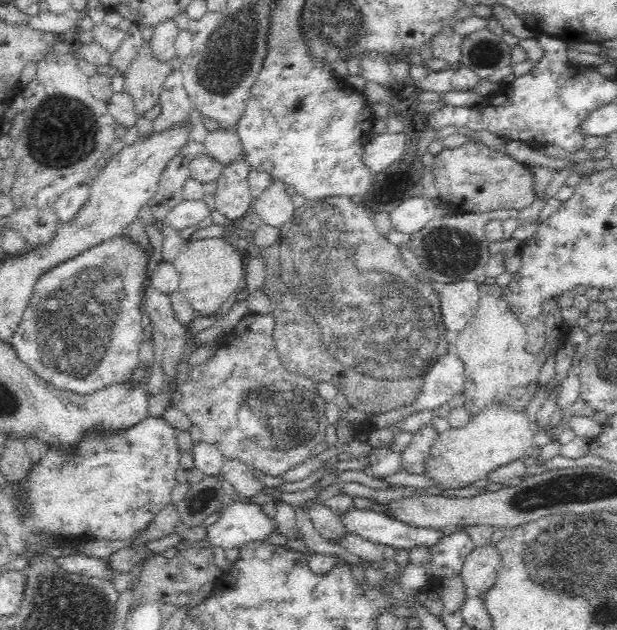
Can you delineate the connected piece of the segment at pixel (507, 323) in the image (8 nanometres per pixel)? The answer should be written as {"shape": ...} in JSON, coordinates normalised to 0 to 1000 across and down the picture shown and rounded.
{"shape":[[[781,449],[776,454],[776,476],[770,502],[760,514],[742,529],[742,538],[736,549],[741,565],[754,578],[752,589],[755,602],[749,619],[747,641],[760,652],[763,660],[776,657],[793,640],[818,640],[835,652],[851,652],[874,610],[874,590],[883,575],[882,567],[861,562],[851,556],[853,521],[849,514],[835,502],[825,481],[818,476],[817,460],[806,451],[789,452]]]}

